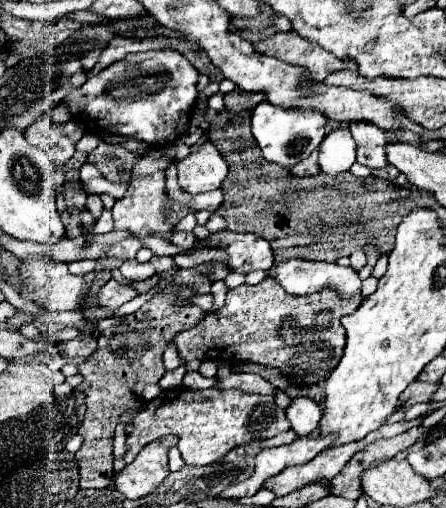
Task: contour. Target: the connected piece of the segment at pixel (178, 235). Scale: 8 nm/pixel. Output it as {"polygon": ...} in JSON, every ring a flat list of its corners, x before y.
{"polygon":[[174,232,174,234,172,234,172,238,170,238,170,242,172,242,174,246,180,246,180,248,190,250,190,248,194,248,196,238,194,238,194,234,192,234,192,232]]}

